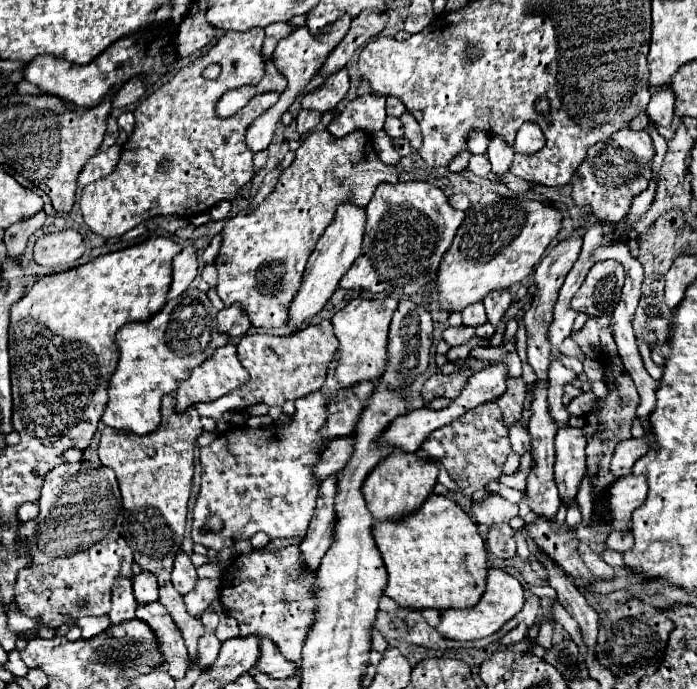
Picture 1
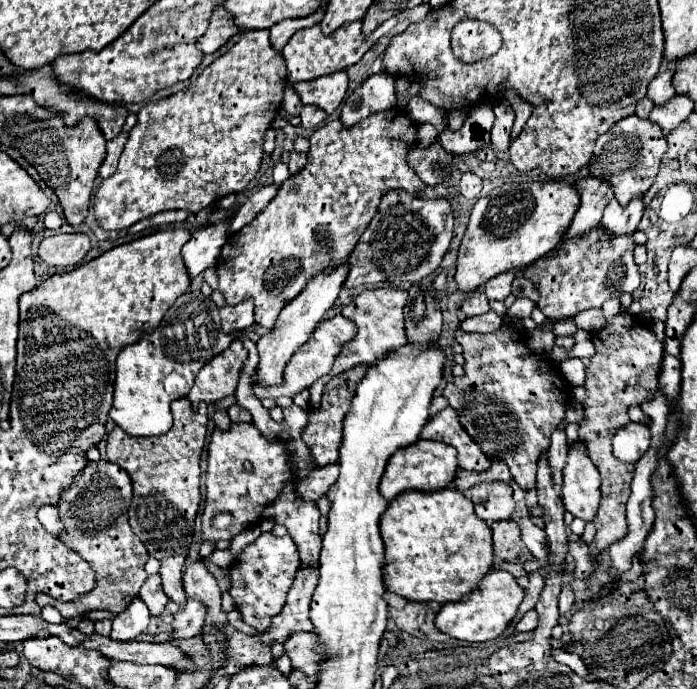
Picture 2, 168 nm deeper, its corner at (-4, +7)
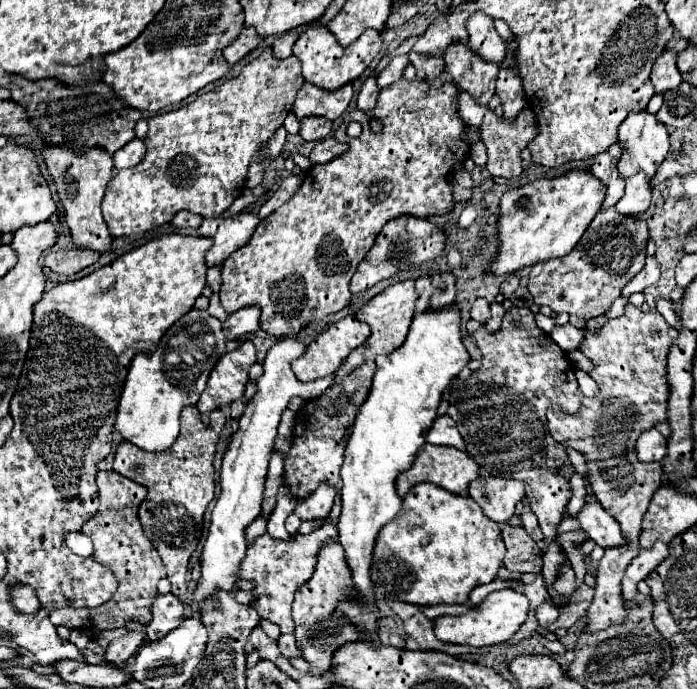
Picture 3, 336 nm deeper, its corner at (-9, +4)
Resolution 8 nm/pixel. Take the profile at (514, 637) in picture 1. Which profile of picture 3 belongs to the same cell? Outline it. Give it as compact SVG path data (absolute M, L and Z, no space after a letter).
M545 602L545 604L539 606L537 612L535 612L535 618L537 618L539 626L549 626L549 624L553 624L553 622L557 620L557 616L559 616L559 610L555 610L555 606L553 606L551 602Z

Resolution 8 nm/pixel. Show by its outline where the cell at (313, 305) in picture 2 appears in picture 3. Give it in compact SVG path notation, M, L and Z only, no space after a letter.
M299 334L281 336L277 344L273 344L263 362L263 376L257 378L257 392L253 400L245 406L243 416L239 418L239 432L233 434L233 440L225 452L223 468L221 468L221 496L211 514L211 530L209 538L203 548L201 556L201 578L193 592L193 608L199 612L199 602L221 588L231 592L233 586L239 582L239 564L245 556L245 528L261 514L261 500L263 500L263 484L267 478L267 464L273 450L273 440L277 436L277 422L281 412L289 404L291 398L315 398L323 394L333 384L333 374L325 378L305 383L299 382L291 370L291 362L301 357L306 346Z

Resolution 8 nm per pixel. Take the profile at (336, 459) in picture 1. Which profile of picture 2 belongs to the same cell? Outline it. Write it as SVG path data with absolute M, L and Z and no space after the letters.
M338 463L316 467L310 473L306 473L302 481L296 483L298 497L304 501L318 501L336 483L336 479L338 479Z

